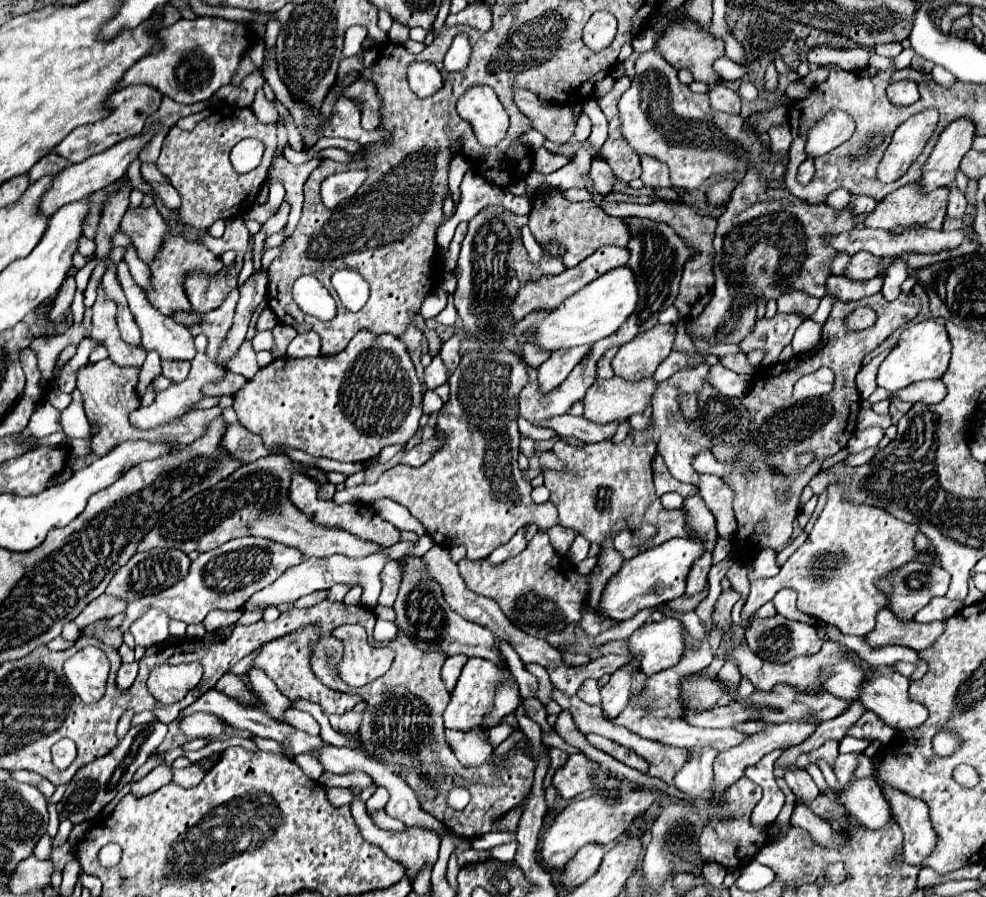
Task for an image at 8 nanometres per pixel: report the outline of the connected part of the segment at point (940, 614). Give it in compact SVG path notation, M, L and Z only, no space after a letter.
M936 598L936 600L932 600L926 608L922 608L920 612L918 612L918 616L914 616L914 620L916 622L934 622L934 620L946 620L946 618L950 618L950 616L954 616L954 614L958 614L960 610L962 610L964 606L960 604L960 602L952 602L952 600L948 600L948 598Z

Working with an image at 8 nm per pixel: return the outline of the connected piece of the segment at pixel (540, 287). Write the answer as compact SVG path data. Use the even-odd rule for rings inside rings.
M558 274L558 276L542 276L534 284L524 286L512 304L512 318L522 320L526 314L540 310L540 308L556 308L566 296L572 296L576 290L580 290L586 282L590 282L594 274L576 278L570 274ZM588 278L588 280L586 280Z

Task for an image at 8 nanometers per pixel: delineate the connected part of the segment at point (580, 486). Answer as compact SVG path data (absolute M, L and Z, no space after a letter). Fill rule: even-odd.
M628 436L620 444L602 440L596 444L570 446L566 440L556 440L552 448L554 456L564 462L564 470L546 470L544 486L550 490L550 502L558 508L560 526L580 532L586 540L602 544L608 536L616 538L622 530L638 532L642 524L654 524L656 534L640 544L640 550L660 546L662 542L688 536L684 508L666 510L656 496L652 482L652 458L656 454L654 444L636 446Z

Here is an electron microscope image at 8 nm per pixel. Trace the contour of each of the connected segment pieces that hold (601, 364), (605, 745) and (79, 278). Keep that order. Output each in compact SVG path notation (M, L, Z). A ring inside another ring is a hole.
M610 348L600 360L598 360L598 378L612 378L614 370L612 370L612 358L618 352L618 348Z
M586 734L586 740L588 740L594 748L598 748L598 750L610 754L612 758L620 760L622 764L626 764L626 766L630 766L630 768L636 768L636 770L640 770L640 772L646 772L646 770L648 770L646 760L642 760L642 758L636 756L632 750L628 750L628 748L624 748L624 746L612 742L612 740L608 740L608 738L602 738L602 736L598 736L598 734Z
M94 257L84 268L77 272L75 275L76 290L81 292L86 290L88 280L97 264L98 260Z

